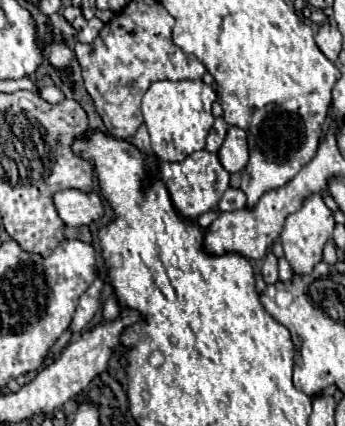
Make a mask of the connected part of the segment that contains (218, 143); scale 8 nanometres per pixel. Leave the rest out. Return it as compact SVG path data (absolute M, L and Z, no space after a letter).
M216 117L214 127L210 129L210 135L208 135L208 139L206 139L206 151L216 153L218 147L222 147L222 143L224 143L224 139L226 139L226 129L228 129L228 123L226 123L222 117Z

